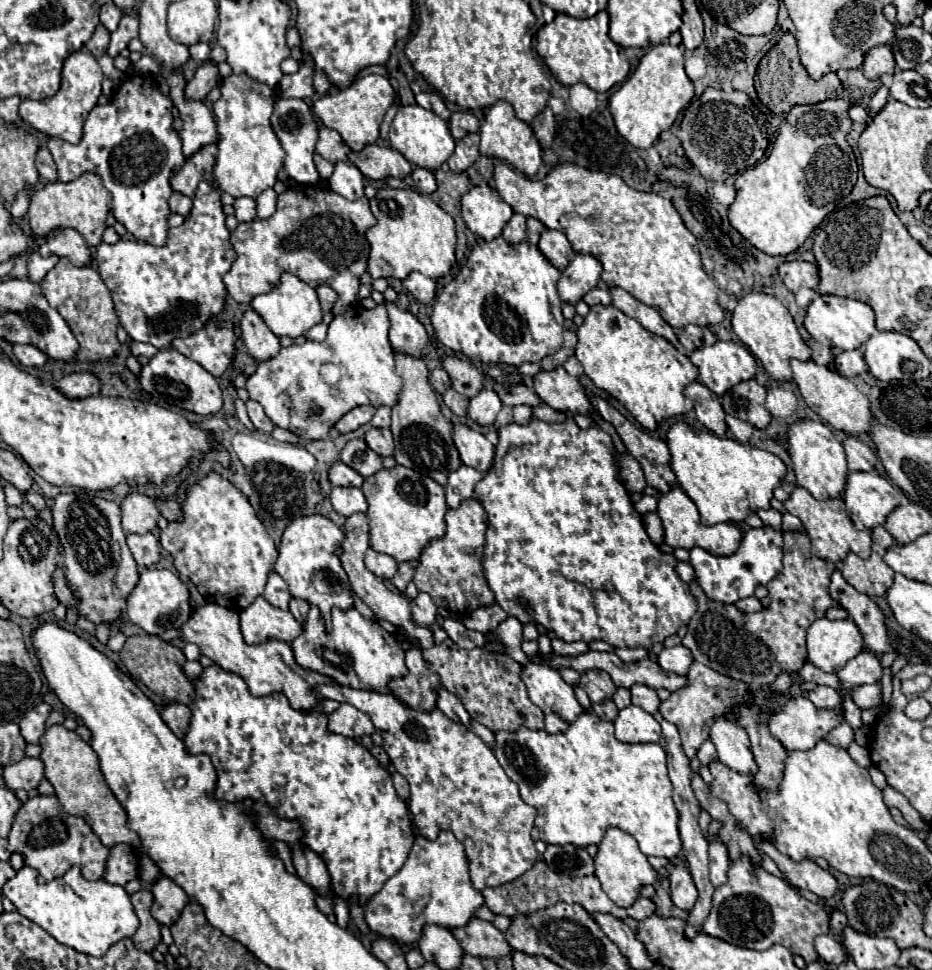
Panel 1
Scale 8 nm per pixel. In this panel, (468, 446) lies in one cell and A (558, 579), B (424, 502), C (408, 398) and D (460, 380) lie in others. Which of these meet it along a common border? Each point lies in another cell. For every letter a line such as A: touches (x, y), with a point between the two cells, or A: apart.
A: touches (491, 462)
B: apart
C: touches (455, 445)
D: apart

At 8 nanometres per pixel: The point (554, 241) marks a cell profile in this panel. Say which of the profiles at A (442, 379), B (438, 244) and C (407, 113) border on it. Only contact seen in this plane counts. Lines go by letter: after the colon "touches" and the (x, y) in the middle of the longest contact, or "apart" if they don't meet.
A: apart
B: apart
C: apart

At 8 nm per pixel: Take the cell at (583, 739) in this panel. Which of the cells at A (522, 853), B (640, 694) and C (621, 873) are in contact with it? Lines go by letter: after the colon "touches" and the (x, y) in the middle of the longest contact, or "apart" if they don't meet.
A: touches (517, 786)
B: apart
C: touches (629, 835)

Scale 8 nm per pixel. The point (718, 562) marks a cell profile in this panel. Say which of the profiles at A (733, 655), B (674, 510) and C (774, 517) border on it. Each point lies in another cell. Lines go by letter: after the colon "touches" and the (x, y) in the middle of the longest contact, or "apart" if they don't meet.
A: touches (781, 560)
B: touches (714, 553)
C: touches (773, 527)

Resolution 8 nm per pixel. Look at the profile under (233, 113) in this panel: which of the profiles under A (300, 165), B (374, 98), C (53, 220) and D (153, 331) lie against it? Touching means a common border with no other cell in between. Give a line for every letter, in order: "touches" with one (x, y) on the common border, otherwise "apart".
A: touches (276, 135)
B: apart
C: apart
D: touches (218, 187)

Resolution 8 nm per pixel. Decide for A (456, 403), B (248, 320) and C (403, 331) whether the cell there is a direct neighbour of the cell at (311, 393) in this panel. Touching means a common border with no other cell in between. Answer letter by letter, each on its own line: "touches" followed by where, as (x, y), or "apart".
A: apart
B: touches (270, 357)
C: touches (389, 326)

